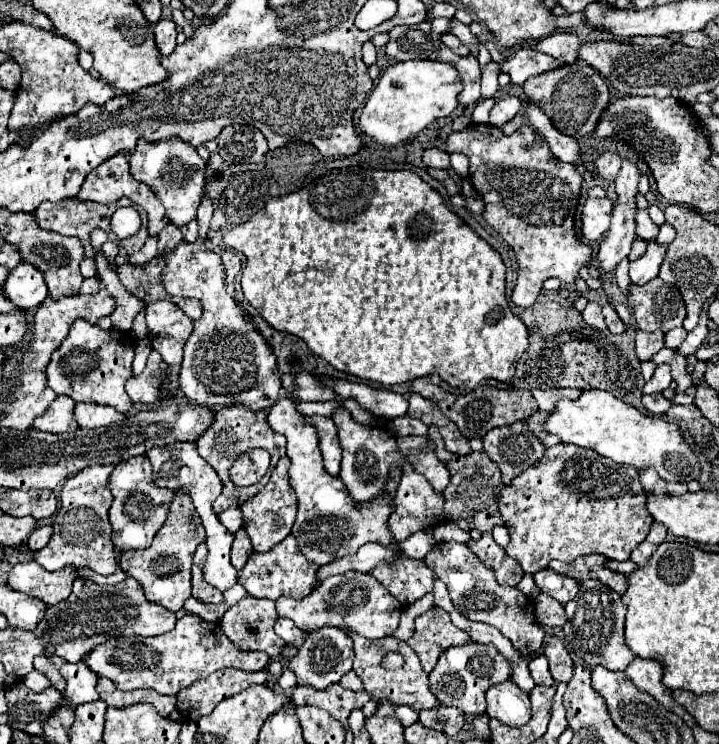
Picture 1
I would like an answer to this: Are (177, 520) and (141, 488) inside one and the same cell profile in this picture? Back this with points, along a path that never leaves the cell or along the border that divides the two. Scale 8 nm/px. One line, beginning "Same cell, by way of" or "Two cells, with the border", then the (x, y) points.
Two cells, with the border (118, 554), (129, 549), (148, 548), (152, 544), (156, 532), (160, 531), (160, 528), (162, 528), (167, 520), (167, 515), (173, 502), (174, 491)

